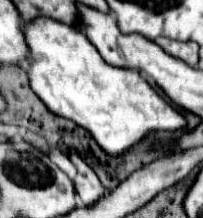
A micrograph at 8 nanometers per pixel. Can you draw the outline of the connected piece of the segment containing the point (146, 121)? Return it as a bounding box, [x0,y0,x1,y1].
[23,19,187,157]

